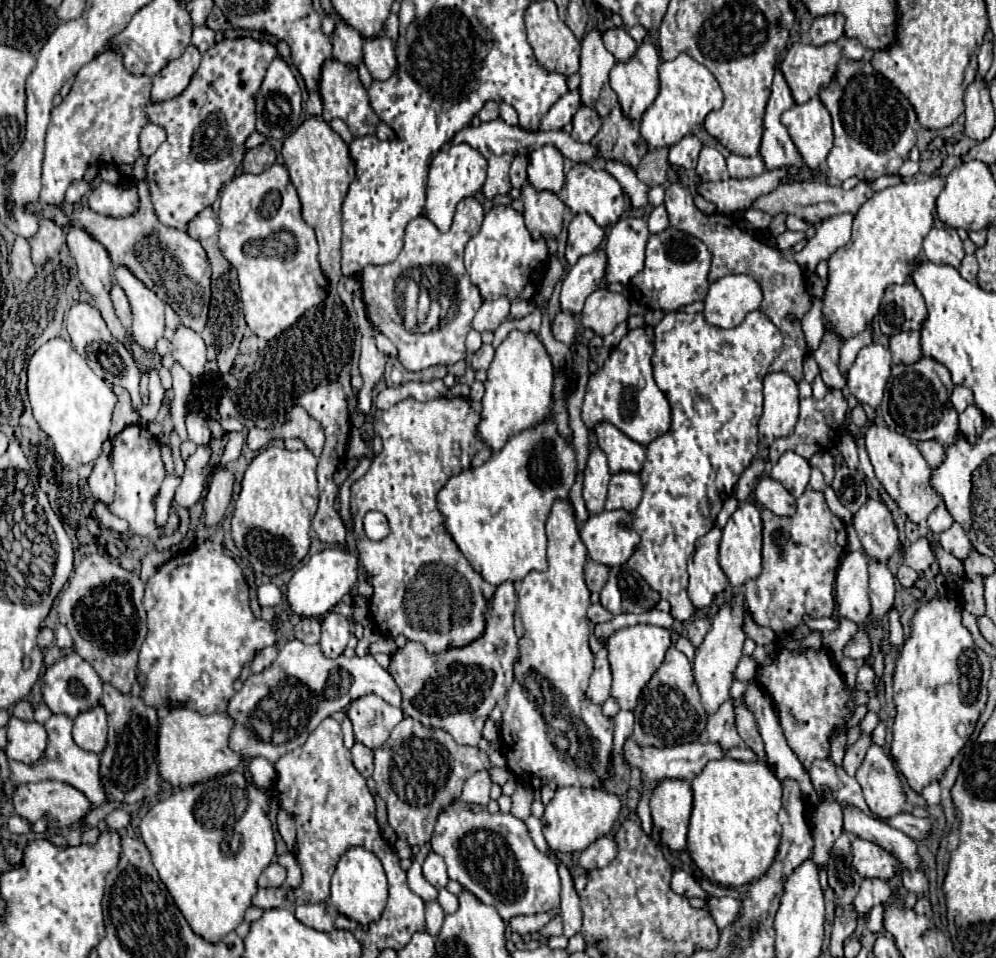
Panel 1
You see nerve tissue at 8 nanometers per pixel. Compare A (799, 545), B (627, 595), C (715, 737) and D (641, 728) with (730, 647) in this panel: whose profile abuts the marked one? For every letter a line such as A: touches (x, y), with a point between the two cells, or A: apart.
A: touches (743, 598)
B: apart
C: touches (719, 707)
D: touches (697, 688)

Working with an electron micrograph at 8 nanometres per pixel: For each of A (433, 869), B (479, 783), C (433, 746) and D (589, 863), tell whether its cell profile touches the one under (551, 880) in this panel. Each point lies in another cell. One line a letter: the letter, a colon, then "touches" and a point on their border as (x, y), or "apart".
A: touches (444, 862)
B: touches (464, 800)
C: touches (437, 815)
D: apart

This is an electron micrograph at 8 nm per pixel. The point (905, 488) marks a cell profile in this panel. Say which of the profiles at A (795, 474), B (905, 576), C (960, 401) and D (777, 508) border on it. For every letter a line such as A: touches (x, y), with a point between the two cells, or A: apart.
A: apart
B: apart
C: apart
D: apart

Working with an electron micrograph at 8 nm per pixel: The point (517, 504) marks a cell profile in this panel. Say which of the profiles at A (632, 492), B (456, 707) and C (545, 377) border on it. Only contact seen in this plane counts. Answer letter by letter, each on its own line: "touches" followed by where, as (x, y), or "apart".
A: apart
B: touches (507, 581)
C: touches (517, 432)

